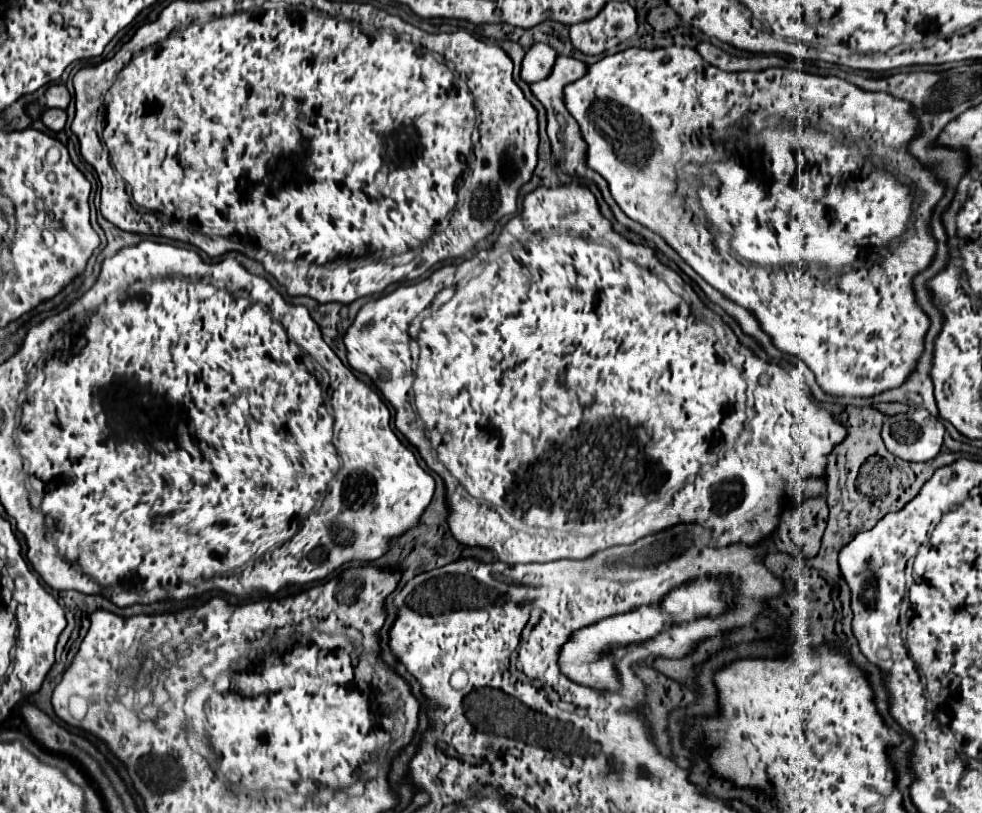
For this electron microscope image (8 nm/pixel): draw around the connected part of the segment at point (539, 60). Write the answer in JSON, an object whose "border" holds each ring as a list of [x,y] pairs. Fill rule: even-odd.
{"border":[[[543,43],[533,45],[525,59],[523,59],[523,69],[521,69],[521,79],[527,83],[537,83],[543,81],[545,77],[549,77],[549,71],[553,69],[557,53]]]}

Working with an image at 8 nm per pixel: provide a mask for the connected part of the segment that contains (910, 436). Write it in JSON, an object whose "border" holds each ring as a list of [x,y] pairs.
{"border":[[[925,409],[887,417],[881,429],[885,447],[903,461],[931,461],[943,447],[943,423]]]}

